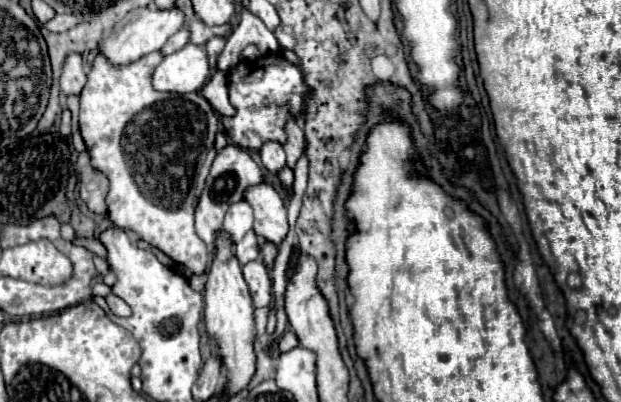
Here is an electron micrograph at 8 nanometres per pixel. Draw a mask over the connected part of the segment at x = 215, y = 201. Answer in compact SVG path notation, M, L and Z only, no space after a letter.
M226 145L222 151L218 151L214 163L212 163L212 169L210 169L210 175L206 179L206 187L198 199L198 205L196 205L196 213L194 213L194 225L196 225L196 233L200 235L200 239L208 245L208 251L212 251L212 243L214 243L214 237L220 233L222 229L222 221L224 221L224 213L226 209L240 201L246 193L248 187L252 185L260 185L264 181L264 171L262 167L256 163L254 155L248 151L248 149L242 149L238 145Z

